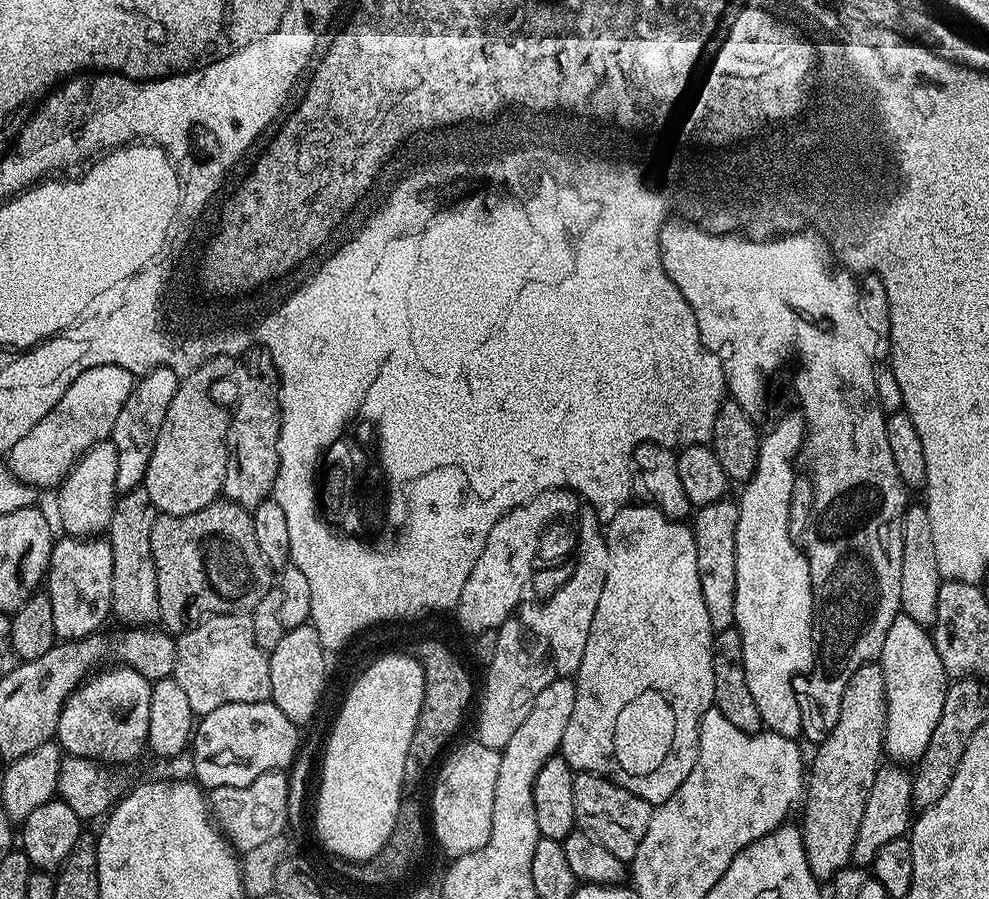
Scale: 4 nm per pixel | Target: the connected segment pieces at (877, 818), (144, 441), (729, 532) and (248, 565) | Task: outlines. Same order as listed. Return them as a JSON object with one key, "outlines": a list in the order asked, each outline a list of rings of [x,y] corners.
{"outlines":[[[[881,763],[880,768],[874,774],[874,786],[870,786],[870,794],[866,798],[866,810],[862,810],[862,823],[858,826],[858,838],[854,838],[853,865],[872,865],[878,850],[882,850],[886,842],[899,840],[909,831],[914,819],[912,777],[913,773],[899,763]]],[[[153,367],[133,383],[130,398],[126,398],[122,410],[118,413],[118,422],[114,422],[114,430],[110,437],[113,446],[118,450],[117,493],[131,492],[133,488],[143,485],[144,475],[150,466],[154,442],[162,430],[166,410],[170,410],[170,402],[178,386],[179,378],[176,372],[165,367]]],[[[725,498],[718,502],[710,502],[705,508],[696,508],[694,517],[696,521],[691,521],[690,527],[692,529],[692,537],[694,538],[694,546],[698,550],[698,582],[702,582],[702,602],[706,602],[706,614],[710,614],[710,626],[713,633],[721,632],[727,628],[733,627],[736,623],[736,615],[734,614],[734,594],[736,593],[736,555],[734,554],[734,538],[738,530],[738,510],[740,509],[739,503],[735,499]]],[[[223,498],[215,500],[210,502],[210,506],[202,506],[202,510],[198,510],[194,514],[186,514],[185,516],[157,515],[154,522],[154,530],[150,530],[150,550],[154,554],[154,566],[156,567],[156,577],[158,578],[159,623],[172,634],[182,633],[191,628],[193,624],[199,624],[201,620],[209,616],[224,616],[227,612],[235,612],[237,614],[251,613],[252,609],[258,606],[260,599],[274,586],[274,569],[268,565],[261,548],[258,547],[258,538],[254,535],[254,522],[252,521],[251,511],[232,500]]]]}

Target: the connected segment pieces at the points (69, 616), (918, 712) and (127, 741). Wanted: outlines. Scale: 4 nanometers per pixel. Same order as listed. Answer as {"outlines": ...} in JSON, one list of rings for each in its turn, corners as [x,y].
{"outlines":[[[[65,535],[52,546],[46,591],[54,609],[54,630],[61,641],[95,636],[112,611],[114,590],[114,554],[104,538],[81,538]]],[[[903,614],[890,622],[878,663],[884,675],[888,707],[884,723],[884,752],[892,755],[889,757],[893,761],[908,766],[929,751],[930,734],[934,734],[934,726],[938,726],[938,718],[942,718],[942,702],[946,702],[950,677],[942,666],[942,658],[938,658],[929,629]]],[[[105,667],[89,675],[75,692],[68,695],[55,735],[67,755],[85,756],[87,760],[121,766],[138,759],[140,751],[145,751],[150,730],[152,684],[132,668],[115,667]]]]}

